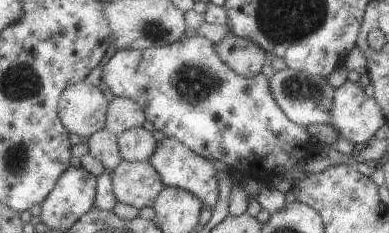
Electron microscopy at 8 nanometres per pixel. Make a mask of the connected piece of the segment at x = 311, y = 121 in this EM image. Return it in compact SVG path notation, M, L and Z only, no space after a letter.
M285 66L277 69L268 78L268 85L277 106L285 116L299 126L330 125L330 108L334 88L327 83L327 78L311 76L306 72L290 69Z

